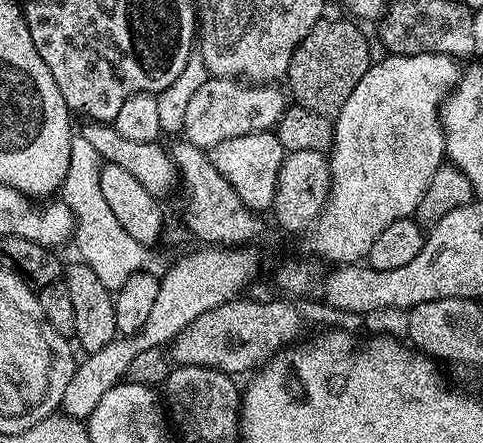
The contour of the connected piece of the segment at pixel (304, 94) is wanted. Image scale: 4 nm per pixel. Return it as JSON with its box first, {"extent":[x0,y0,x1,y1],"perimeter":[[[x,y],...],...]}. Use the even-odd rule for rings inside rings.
{"extent":[285,16,373,119],"perimeter":[[[324,16],[317,24],[313,24],[309,36],[305,36],[305,40],[296,46],[285,75],[285,82],[291,85],[290,97],[298,105],[330,119],[334,119],[341,108],[345,108],[349,92],[357,88],[357,80],[365,76],[373,61],[366,36],[355,27],[358,25],[354,21],[343,18]]]}

